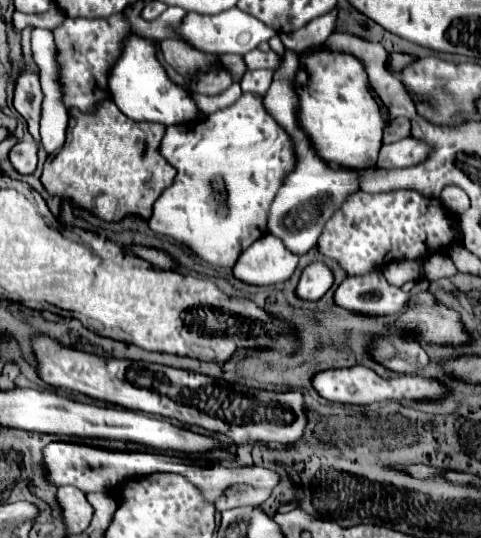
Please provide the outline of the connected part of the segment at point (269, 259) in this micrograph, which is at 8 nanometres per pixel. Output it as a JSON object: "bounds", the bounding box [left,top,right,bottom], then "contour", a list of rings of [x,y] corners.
{"bounds":[234,234,298,286],"contour":[[[264,234],[248,250],[240,254],[234,266],[234,278],[252,286],[274,286],[286,282],[298,264],[298,256],[292,254],[278,238]]]}

